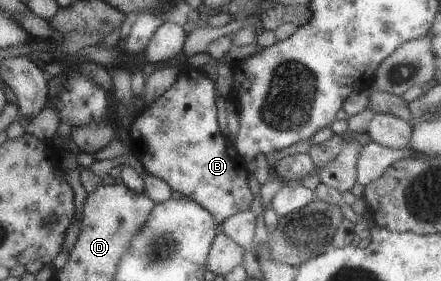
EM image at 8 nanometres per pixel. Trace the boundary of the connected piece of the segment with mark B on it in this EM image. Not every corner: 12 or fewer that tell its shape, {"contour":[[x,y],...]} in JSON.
{"contour":[[187,64],[131,123],[145,171],[221,225],[254,200],[217,121]]}

